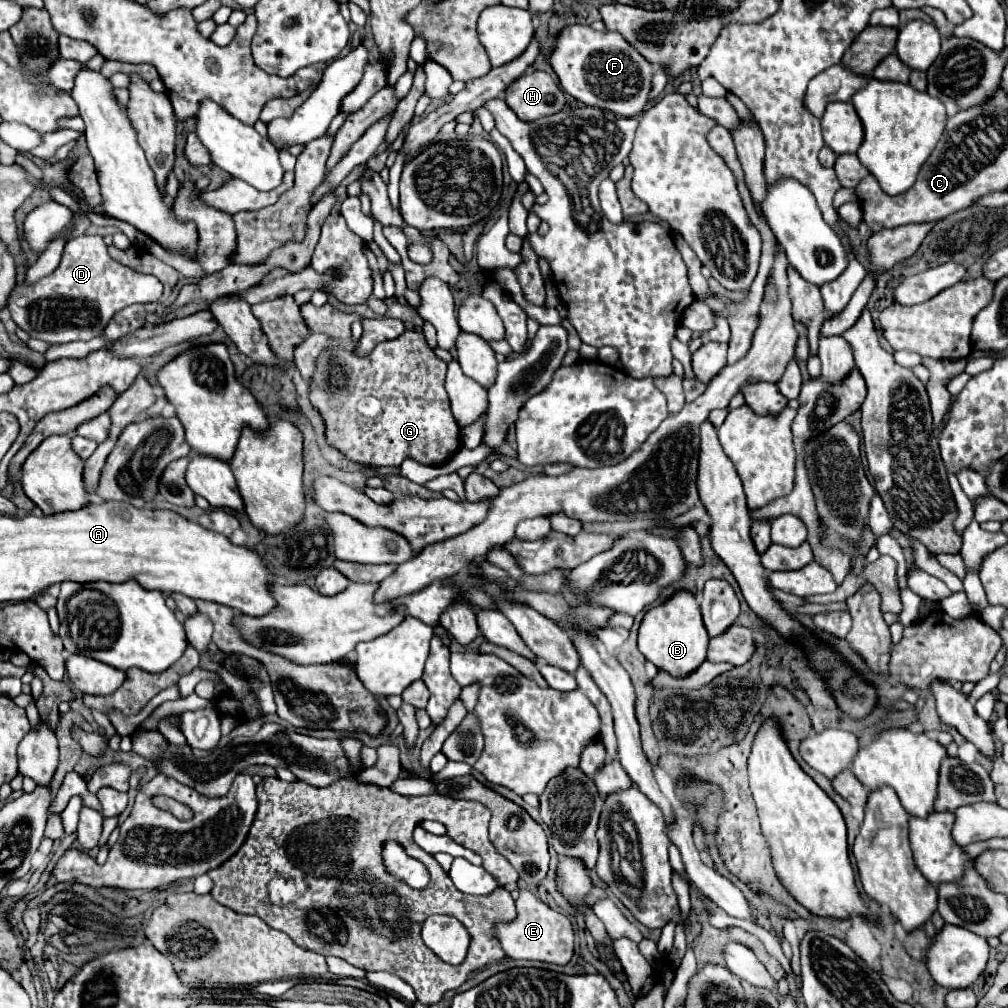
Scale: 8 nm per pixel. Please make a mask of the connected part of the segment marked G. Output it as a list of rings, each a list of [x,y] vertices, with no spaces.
[[[305,302],[305,304],[301,306],[301,314],[303,314],[307,326],[311,328],[311,332],[325,332],[325,334],[331,334],[331,338],[333,338],[333,344],[331,344],[331,348],[329,348],[331,354],[329,354],[329,356],[321,356],[321,358],[317,360],[317,370],[315,370],[313,380],[311,380],[311,404],[313,404],[313,408],[317,408],[317,410],[321,412],[321,416],[323,416],[323,420],[325,420],[325,424],[327,424],[327,440],[329,440],[329,444],[333,444],[335,448],[339,448],[347,458],[351,458],[351,460],[355,460],[355,462],[361,462],[361,464],[365,464],[365,466],[399,466],[407,456],[415,458],[415,460],[421,462],[421,464],[441,466],[441,464],[447,460],[447,456],[453,454],[453,452],[459,448],[459,444],[461,444],[459,426],[457,426],[457,422],[455,422],[455,418],[453,418],[453,414],[451,414],[449,398],[447,398],[447,392],[445,392],[445,388],[443,388],[447,364],[445,364],[443,360],[439,360],[439,358],[433,354],[433,350],[427,346],[427,340],[425,340],[423,332],[405,330],[401,336],[397,336],[397,338],[393,338],[393,340],[389,340],[389,342],[379,344],[379,346],[373,350],[373,354],[369,354],[369,356],[365,356],[365,358],[357,358],[355,354],[351,354],[351,352],[353,352],[353,344],[349,342],[349,338],[351,338],[351,324],[363,320],[359,314],[347,314],[347,312],[335,310],[329,302],[323,304],[323,306],[313,306],[311,302]]]

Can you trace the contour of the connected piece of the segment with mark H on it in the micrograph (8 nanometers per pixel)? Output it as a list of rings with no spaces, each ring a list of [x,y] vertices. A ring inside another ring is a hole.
[[[531,70],[505,90],[505,102],[525,122],[535,122],[563,110],[565,94],[555,80],[541,70]]]

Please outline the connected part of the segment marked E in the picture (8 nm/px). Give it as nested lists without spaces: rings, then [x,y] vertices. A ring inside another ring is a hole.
[[[529,890],[519,892],[515,908],[517,908],[517,916],[511,922],[493,924],[493,936],[499,940],[505,956],[541,960],[551,964],[567,964],[573,956],[573,926],[569,918],[543,904]]]

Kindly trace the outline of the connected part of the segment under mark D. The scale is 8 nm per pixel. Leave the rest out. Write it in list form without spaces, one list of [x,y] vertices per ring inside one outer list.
[[[85,234],[71,238],[65,244],[61,264],[53,274],[41,278],[41,282],[25,286],[23,278],[19,278],[7,304],[15,324],[31,338],[39,338],[49,344],[63,344],[101,336],[115,312],[137,302],[157,302],[161,294],[163,286],[155,276],[147,276],[119,264],[109,256],[103,236]]]

